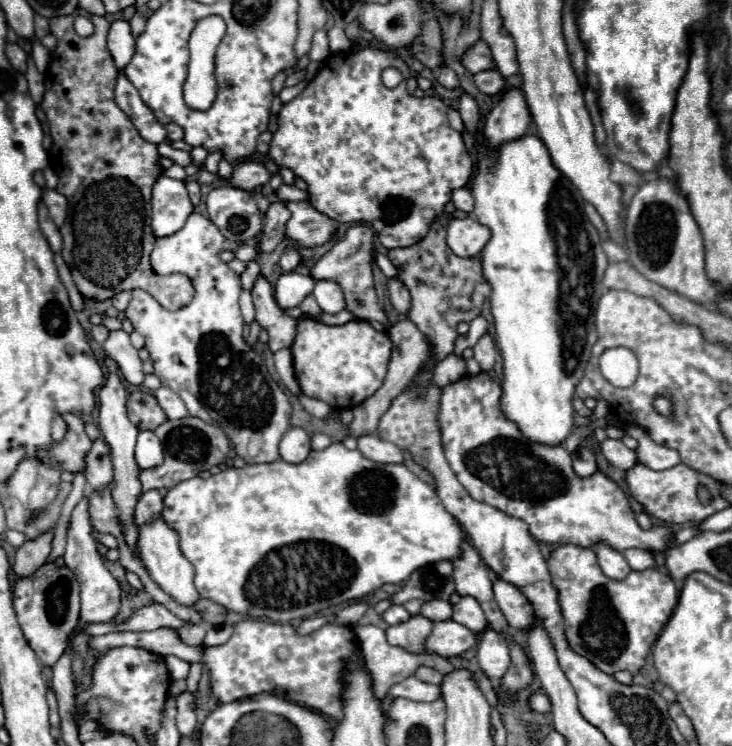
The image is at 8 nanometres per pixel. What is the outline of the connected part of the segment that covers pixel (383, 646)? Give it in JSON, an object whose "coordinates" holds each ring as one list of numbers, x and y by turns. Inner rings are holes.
{"coordinates":[[355,626,355,636,357,636,357,642,359,642,359,650,365,658,365,664,367,664,367,670,371,672,371,678,373,678,373,696,377,700,383,700,387,696,387,690,397,684,399,680,405,680,407,676,411,676,415,672,415,668,419,666,431,666,431,668,439,668,441,674,447,674,451,672,451,664,449,660,441,658,439,654,419,654,419,656,411,656,409,652,403,652,403,648,395,648,391,644,387,644,387,638,385,638,385,630,379,628,379,626]]}

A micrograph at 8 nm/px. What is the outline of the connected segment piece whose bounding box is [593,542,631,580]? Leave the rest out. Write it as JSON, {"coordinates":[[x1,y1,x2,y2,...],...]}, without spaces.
{"coordinates":[[599,542,599,544,593,546,593,550,595,550,595,554,597,554,597,560,599,560,601,570,603,570,609,578,613,578,613,580,623,580,623,576,627,576,627,572,631,572,631,568,629,568,625,556,623,556,619,550,611,548,609,544]]}

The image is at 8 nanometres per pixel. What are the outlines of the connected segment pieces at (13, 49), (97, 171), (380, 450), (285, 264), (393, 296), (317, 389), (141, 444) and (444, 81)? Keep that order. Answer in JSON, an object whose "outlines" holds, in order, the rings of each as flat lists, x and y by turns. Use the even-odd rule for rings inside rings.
{"outlines":[[[7,44,7,58,11,60,11,66,19,72,27,70,27,54,19,44]],[[77,8,69,16,55,16,49,20,49,24,51,34,57,38,57,48,51,54,51,64,47,68,47,90,41,108,47,116,49,134,53,138,49,158,51,168,59,176,57,192,63,194,69,202,67,222,61,228,61,254,71,270,73,282,77,290,83,294,83,298,107,300,119,294,121,290,141,288,149,292,167,310,183,308,191,302,195,294,191,280,187,280,187,276,183,274,155,274,149,262,149,254,155,244,155,236,151,230,151,188,155,180,163,174,163,168,159,164,161,154,157,150,157,144,151,144,141,138,129,116,113,100,115,76,119,70,107,50,107,32,111,24,103,16,93,16,81,8],[79,14,87,16,93,22,93,36,81,38,79,34,75,34,73,20]],[[363,434,357,438,357,448,363,456,369,460,375,460,379,464,389,462,403,462,403,452,395,448,395,444,381,440,377,434]],[[295,246,285,248,283,254,281,254,281,260,279,260,279,264,281,264,281,268,283,268,285,272,293,270,299,262,301,262,301,254,299,254,299,250,297,250]],[[389,278,387,280,387,290,389,290,389,300,391,304,401,312,407,314,407,308,411,306,411,296,407,286,399,278]],[[311,318,297,322,297,336,291,344,293,368,303,394,327,402,335,410,353,408,383,384,391,354,391,340,365,320,349,320,341,326,319,324]],[[139,432,135,446,135,460,141,470,163,464,163,446,153,432]],[[441,66,441,68,439,68,439,72,437,72,437,82,439,82,443,88,447,88,447,90,459,88,459,78,457,78,457,74,455,74,451,68,447,68,447,66]]]}

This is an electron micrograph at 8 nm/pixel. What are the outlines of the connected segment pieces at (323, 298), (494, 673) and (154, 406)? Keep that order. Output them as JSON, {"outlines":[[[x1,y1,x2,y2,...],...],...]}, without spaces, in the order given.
{"outlines":[[[317,280,313,296,315,296,315,300,317,300,317,304,321,306,323,312,337,314,337,312,341,312,345,308,343,290,333,280]],[[485,628,485,632,479,636,477,658,479,658,481,670,491,680,503,678,503,674,511,664,511,650,509,650,507,638,493,628]],[[139,390,129,394,127,414,129,414,129,420,139,430,155,430,159,424,163,424,163,420,167,420,155,396,151,396,149,392,139,392]]]}

